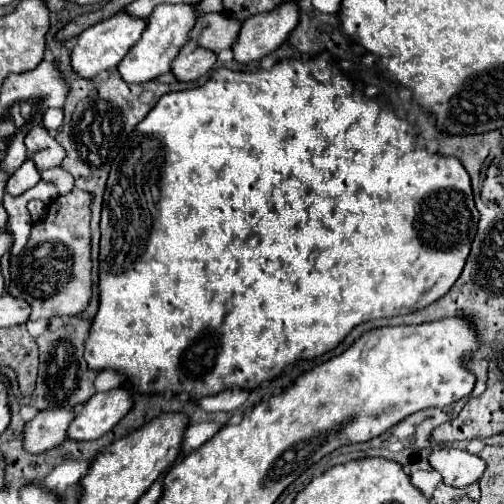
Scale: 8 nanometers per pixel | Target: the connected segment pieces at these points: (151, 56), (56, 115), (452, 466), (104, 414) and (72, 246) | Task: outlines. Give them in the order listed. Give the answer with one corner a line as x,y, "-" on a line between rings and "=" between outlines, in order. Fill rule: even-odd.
180,3
180,5
158,5
154,13
148,17
148,27
144,29
140,41
128,55
120,61
118,71
126,83
148,83
164,73
172,71
172,61
178,57
180,49
190,39
190,29
194,29
194,21
198,21
200,11
198,3
=
48,109
46,111
46,115
44,115
44,121
42,121
42,125
48,129
48,131
56,131
60,125
62,125
62,119
64,119
64,115
62,115
62,111
60,109
=
454,447
434,449
430,455
430,465
450,487
466,487
478,481
486,469
486,461
=
118,387
92,395
68,429
68,437
76,441
92,441
108,433
134,405
130,389
=
72,189
72,193
58,197
48,205
46,219
32,225
30,239
22,253
10,261
10,295
22,297
32,305
32,319
38,317
66,317
80,315
92,301
92,259
90,259
90,201
92,195
82,189

